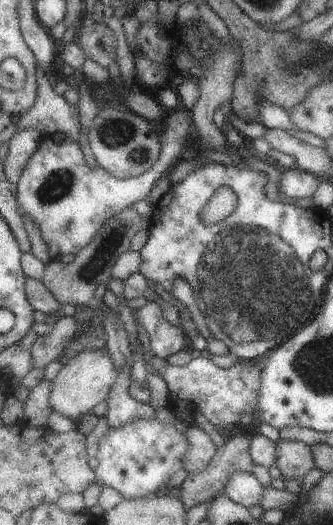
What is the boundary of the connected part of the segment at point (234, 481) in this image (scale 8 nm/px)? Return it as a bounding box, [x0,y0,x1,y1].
[224,472,264,508]

